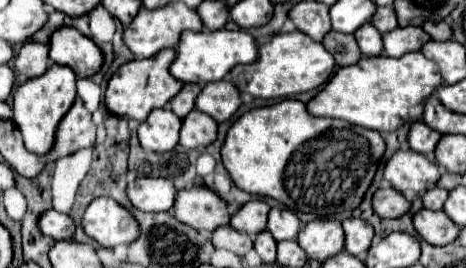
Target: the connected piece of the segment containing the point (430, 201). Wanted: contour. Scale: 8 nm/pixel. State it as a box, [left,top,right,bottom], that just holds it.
[422,187,448,211]

